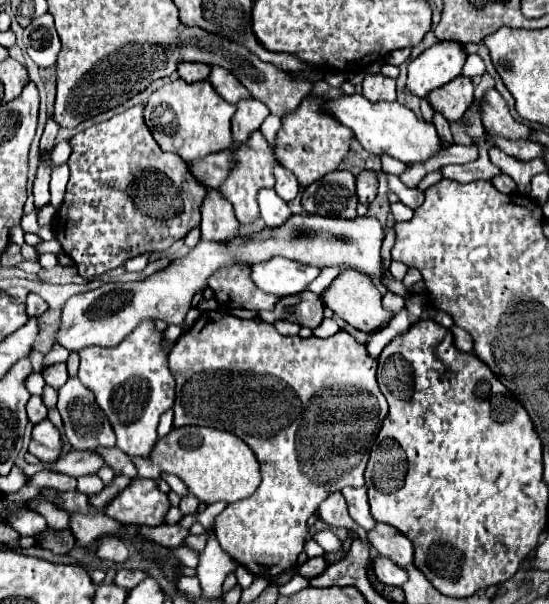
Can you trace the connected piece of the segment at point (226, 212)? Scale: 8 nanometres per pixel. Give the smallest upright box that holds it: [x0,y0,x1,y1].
[201,189,239,241]

